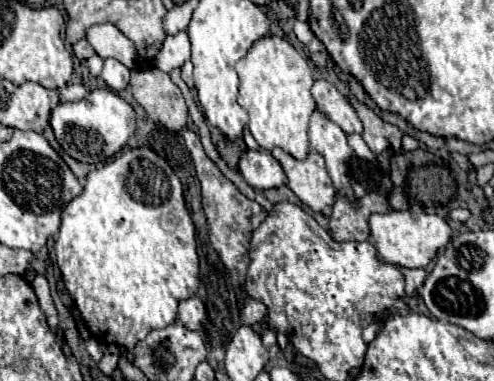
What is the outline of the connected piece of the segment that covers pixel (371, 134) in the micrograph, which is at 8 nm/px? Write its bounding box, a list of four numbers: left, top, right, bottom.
[347,96,403,154]

